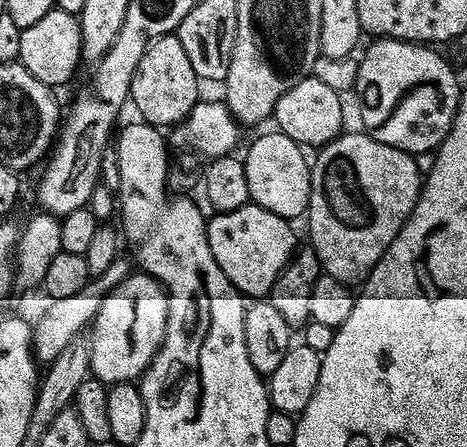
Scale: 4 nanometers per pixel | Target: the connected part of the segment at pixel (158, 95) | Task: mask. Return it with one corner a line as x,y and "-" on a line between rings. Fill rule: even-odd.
175,34
159,36
143,54
131,82
129,100
137,107
142,121
154,126
176,126
189,115
189,111
199,103
197,96
199,81
191,62
187,59
187,50

